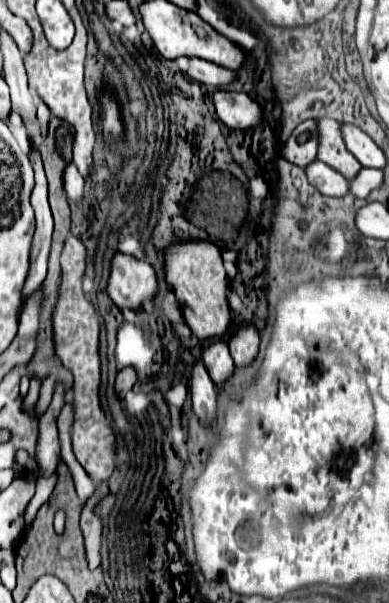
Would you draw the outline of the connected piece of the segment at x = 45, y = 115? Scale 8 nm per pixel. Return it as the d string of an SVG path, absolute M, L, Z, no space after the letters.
M38 98L37 120L41 125L41 134L42 138L44 138L47 134L47 127L50 120L50 112L46 110L46 104L42 104L42 102L40 102L40 98Z

